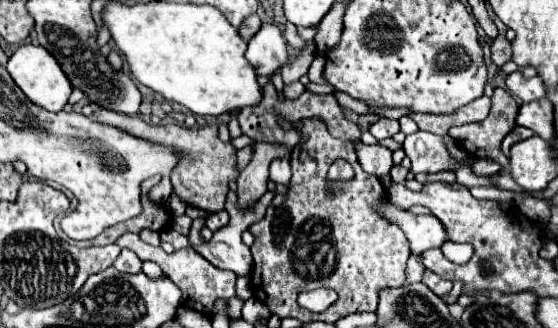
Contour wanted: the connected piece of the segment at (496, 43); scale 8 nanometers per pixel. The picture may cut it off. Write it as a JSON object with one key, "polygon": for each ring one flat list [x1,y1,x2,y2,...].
{"polygon":[[498,35,492,41,492,59,498,67,502,67,506,61,512,61,512,47,504,35]]}

